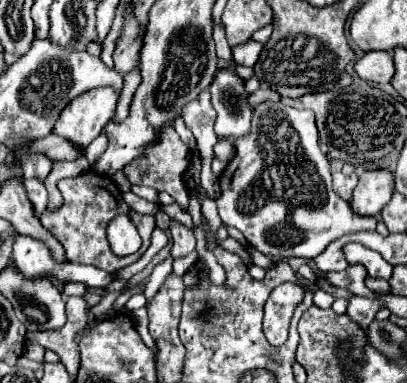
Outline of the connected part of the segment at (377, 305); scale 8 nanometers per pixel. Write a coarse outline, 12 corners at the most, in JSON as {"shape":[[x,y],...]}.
{"shape":[[352,296],[346,314],[368,332],[380,300]]}

